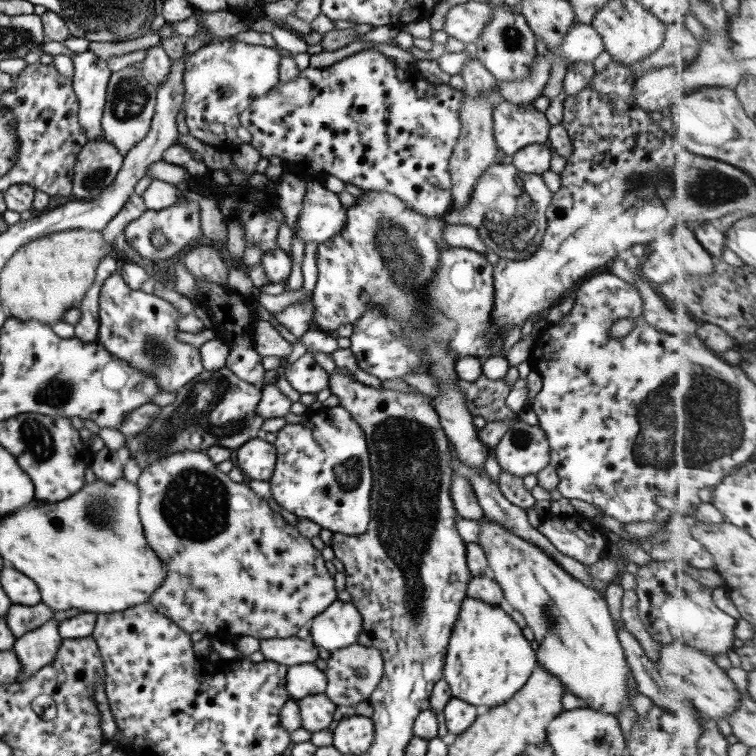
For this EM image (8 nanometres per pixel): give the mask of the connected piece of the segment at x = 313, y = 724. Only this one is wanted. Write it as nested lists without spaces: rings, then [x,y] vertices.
[[[323,693],[296,700],[296,706],[301,719],[300,728],[311,735],[329,727],[337,708]]]

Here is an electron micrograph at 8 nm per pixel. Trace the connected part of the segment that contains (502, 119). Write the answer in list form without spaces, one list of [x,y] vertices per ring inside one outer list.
[[[499,100],[492,110],[492,132],[495,146],[506,156],[512,155],[529,144],[541,144],[547,140],[550,124],[543,112],[537,111],[532,104],[511,104]]]

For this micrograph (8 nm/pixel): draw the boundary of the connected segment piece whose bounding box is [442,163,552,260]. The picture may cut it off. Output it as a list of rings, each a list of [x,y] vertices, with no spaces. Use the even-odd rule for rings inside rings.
[[[511,163],[491,164],[473,186],[467,207],[457,213],[453,208],[442,216],[447,225],[473,226],[490,252],[505,260],[524,260],[538,247],[546,226],[545,208],[551,192],[540,174],[518,171]]]

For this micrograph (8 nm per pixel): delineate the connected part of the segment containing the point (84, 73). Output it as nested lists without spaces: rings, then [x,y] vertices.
[[[92,51],[75,53],[71,84],[78,102],[78,122],[87,140],[104,138],[100,120],[110,77],[107,62]]]

